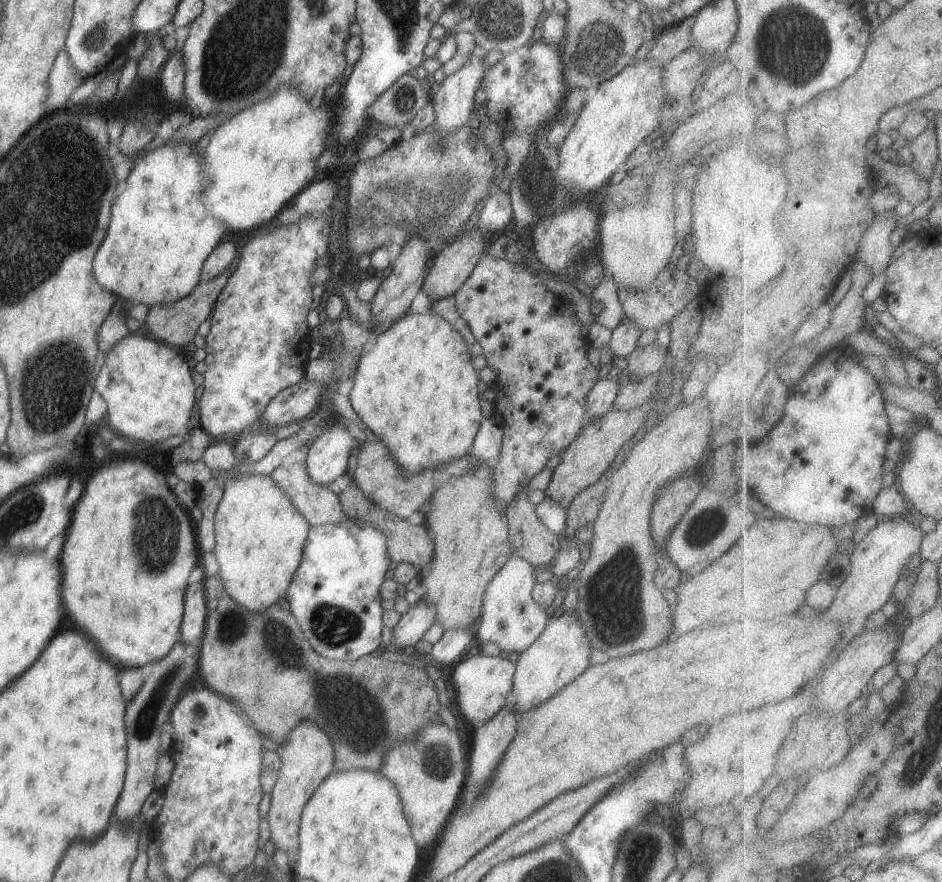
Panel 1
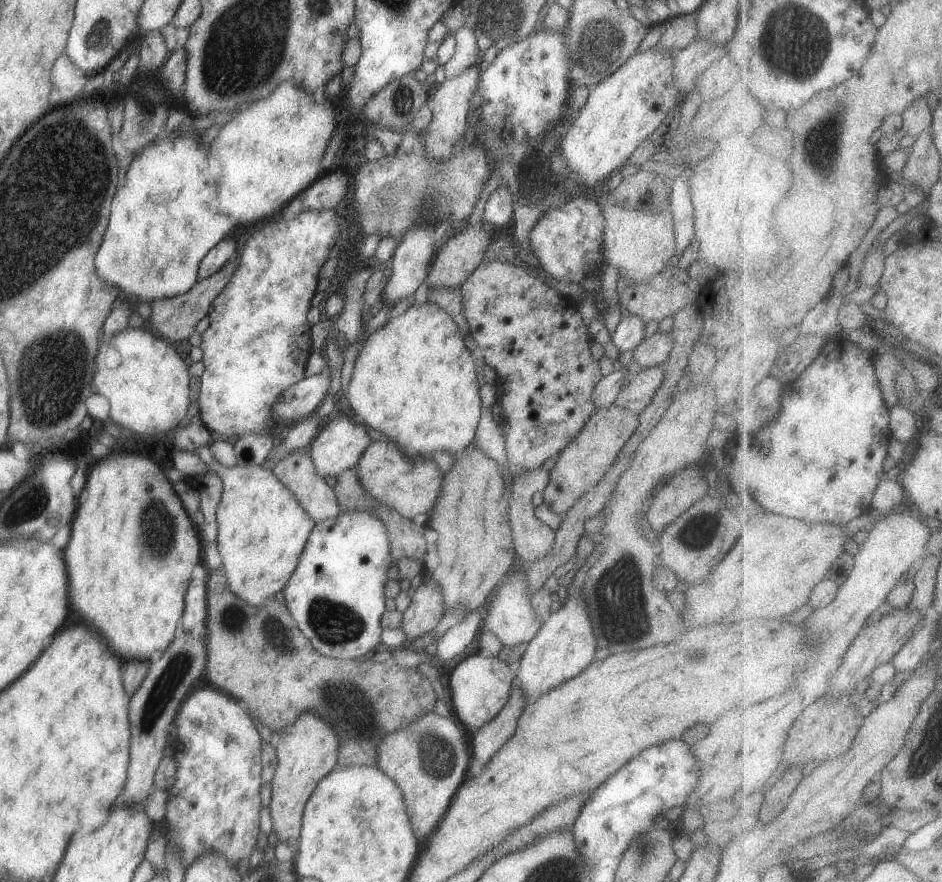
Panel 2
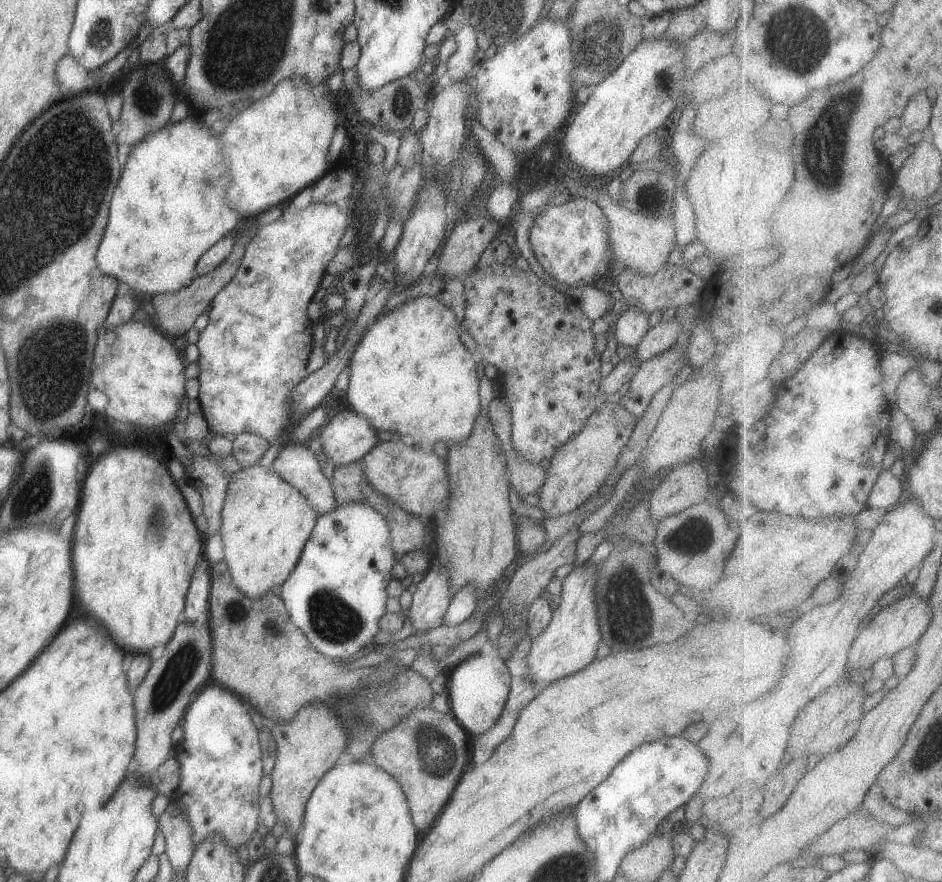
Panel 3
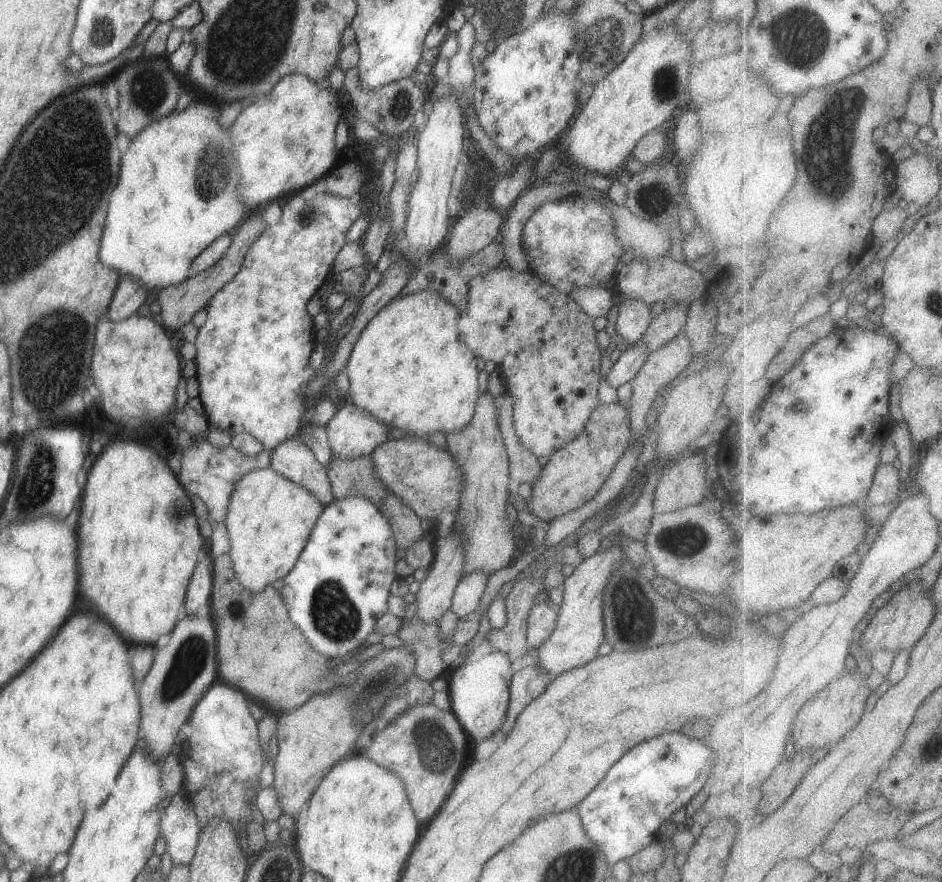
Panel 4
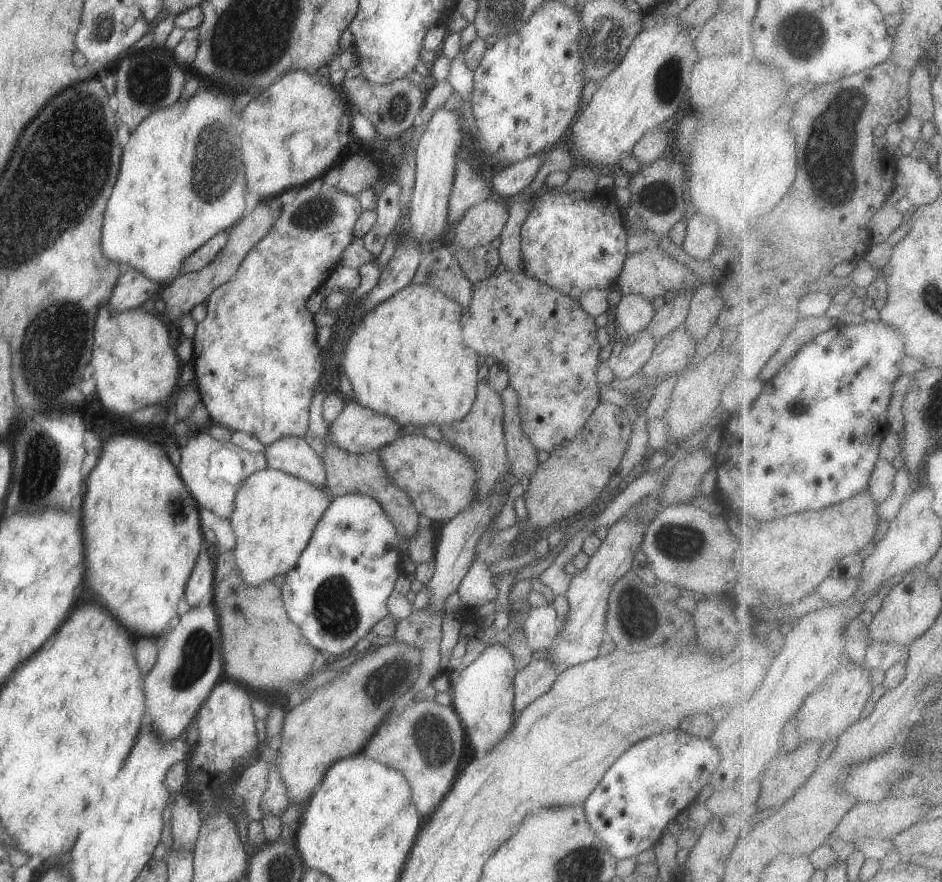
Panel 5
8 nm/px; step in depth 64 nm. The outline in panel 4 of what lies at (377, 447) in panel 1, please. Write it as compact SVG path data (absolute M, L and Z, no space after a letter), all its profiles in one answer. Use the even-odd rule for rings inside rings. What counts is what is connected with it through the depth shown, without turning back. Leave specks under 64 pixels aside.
M416 436L394 438L384 442L370 454L373 470L380 482L392 490L398 498L404 500L420 518L438 520L443 512L456 512L460 510L460 496L464 490L464 474L456 465L455 459L448 450L438 449Z

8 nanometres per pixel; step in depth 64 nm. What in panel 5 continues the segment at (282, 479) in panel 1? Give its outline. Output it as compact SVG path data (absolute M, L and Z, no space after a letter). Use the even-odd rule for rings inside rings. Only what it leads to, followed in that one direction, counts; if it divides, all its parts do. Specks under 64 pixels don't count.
M284 436L264 448L268 467L304 478L320 490L327 490L323 460L303 437Z

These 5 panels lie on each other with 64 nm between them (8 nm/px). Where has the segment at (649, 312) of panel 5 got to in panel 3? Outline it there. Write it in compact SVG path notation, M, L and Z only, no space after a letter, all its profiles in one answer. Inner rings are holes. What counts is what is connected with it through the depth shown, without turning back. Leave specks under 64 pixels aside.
M629 306L629 309L618 318L616 325L611 328L611 338L622 347L635 349L648 333L649 324L648 315L638 308Z

